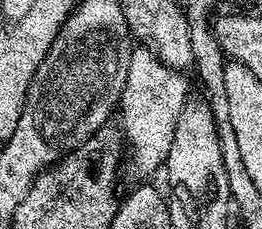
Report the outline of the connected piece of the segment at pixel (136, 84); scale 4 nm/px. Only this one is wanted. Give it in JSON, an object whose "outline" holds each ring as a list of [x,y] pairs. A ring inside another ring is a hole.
{"outline":[[[149,47],[135,48],[130,54],[130,62],[128,63],[128,79],[124,83],[124,91],[122,92],[122,100],[120,102],[120,114],[122,113],[122,125],[120,124],[120,133],[124,138],[125,148],[128,150],[128,161],[130,157],[130,169],[135,173],[136,176],[138,176],[138,179],[149,178],[146,176],[148,176],[149,173],[156,172],[157,169],[159,172],[159,170],[163,168],[168,151],[172,147],[172,135],[176,135],[176,123],[180,119],[182,108],[184,108],[188,100],[188,94],[186,94],[186,81],[178,73],[181,72],[179,72],[177,68],[167,65],[166,62],[163,61],[162,58],[159,57],[158,54]]]}

